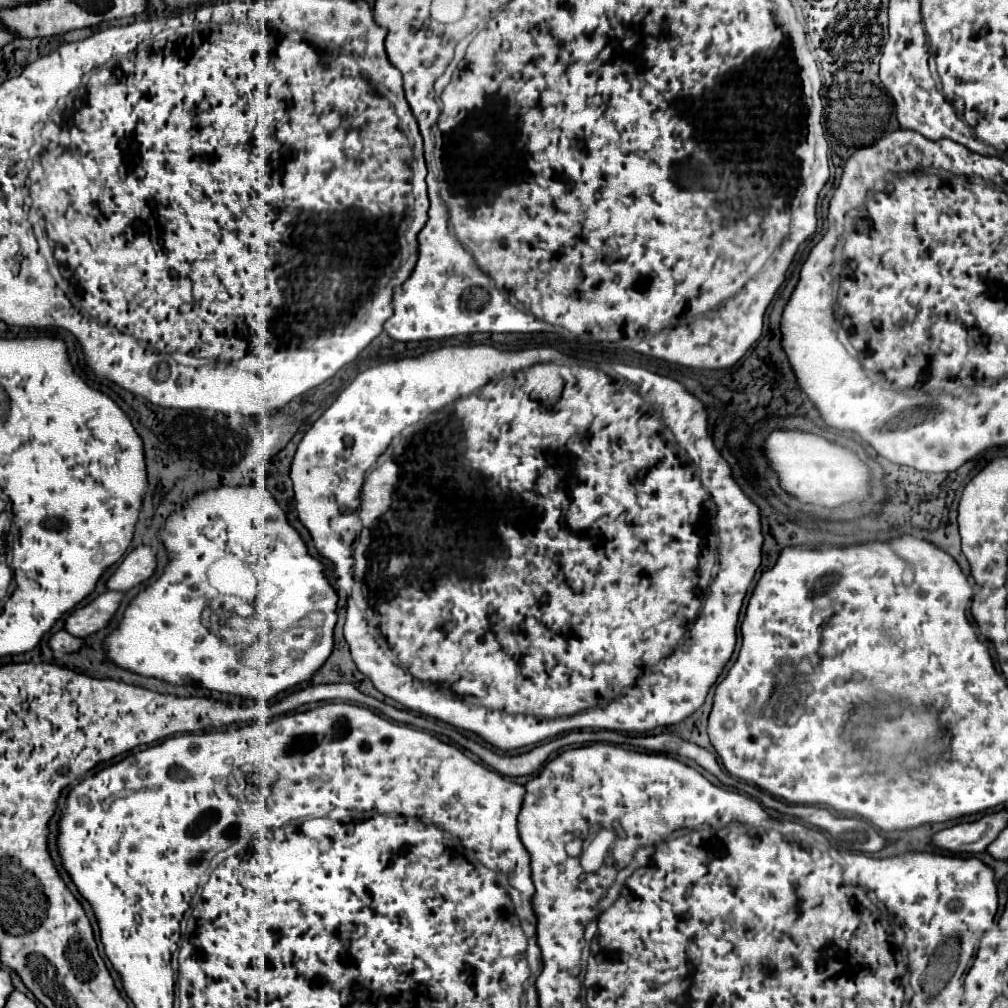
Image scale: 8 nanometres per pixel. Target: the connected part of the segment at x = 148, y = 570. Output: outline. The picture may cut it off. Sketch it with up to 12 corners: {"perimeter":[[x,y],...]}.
{"perimeter":[[146,545],[124,555],[106,589],[128,591],[152,577],[156,557]]}

